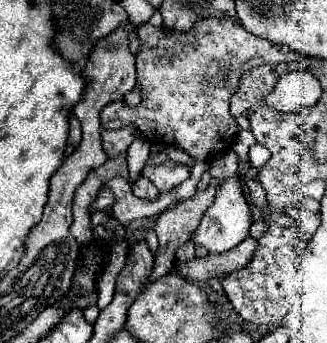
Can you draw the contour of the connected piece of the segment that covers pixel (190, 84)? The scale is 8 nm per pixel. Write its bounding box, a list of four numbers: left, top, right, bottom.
[100,17,301,161]

